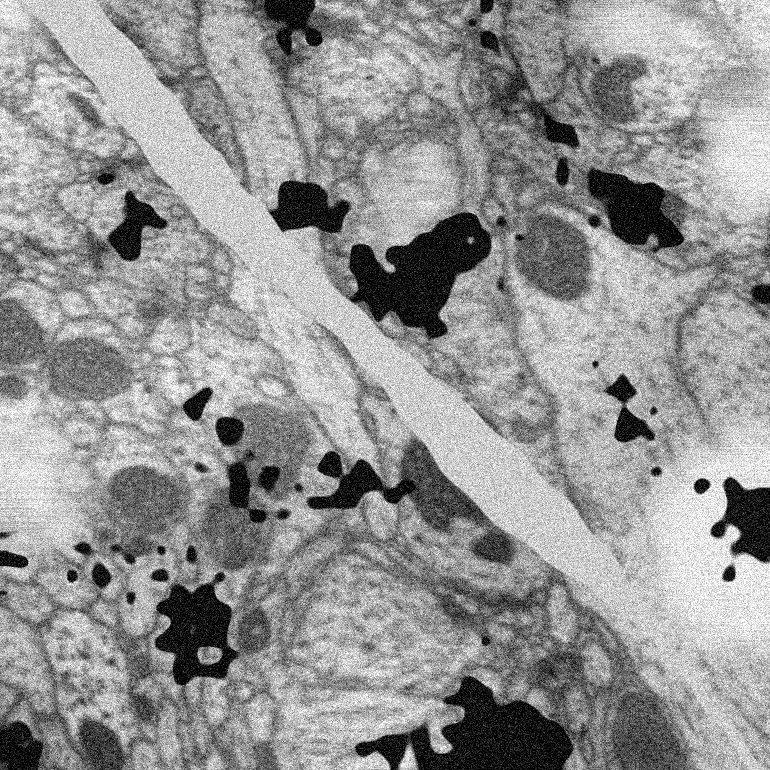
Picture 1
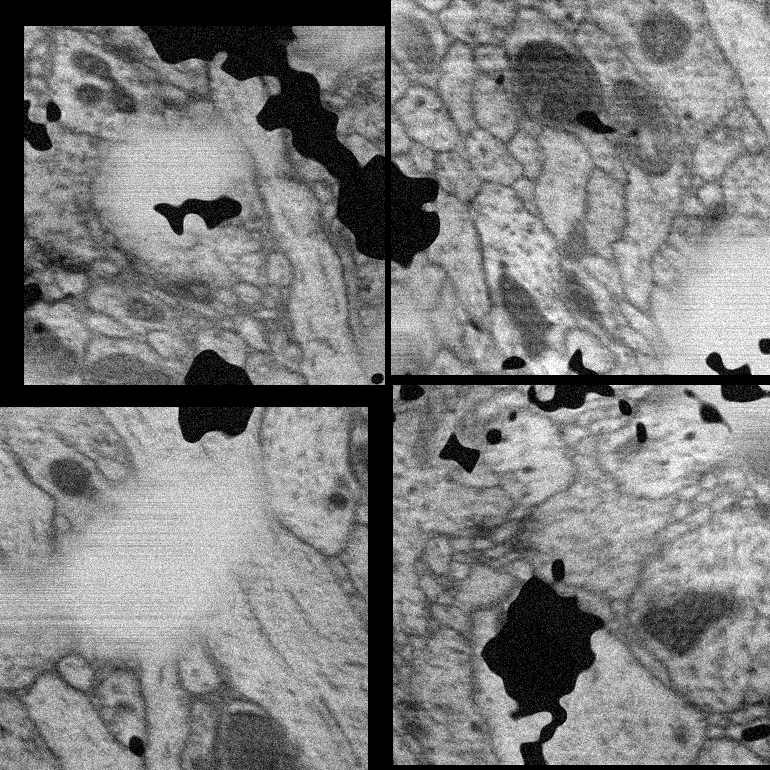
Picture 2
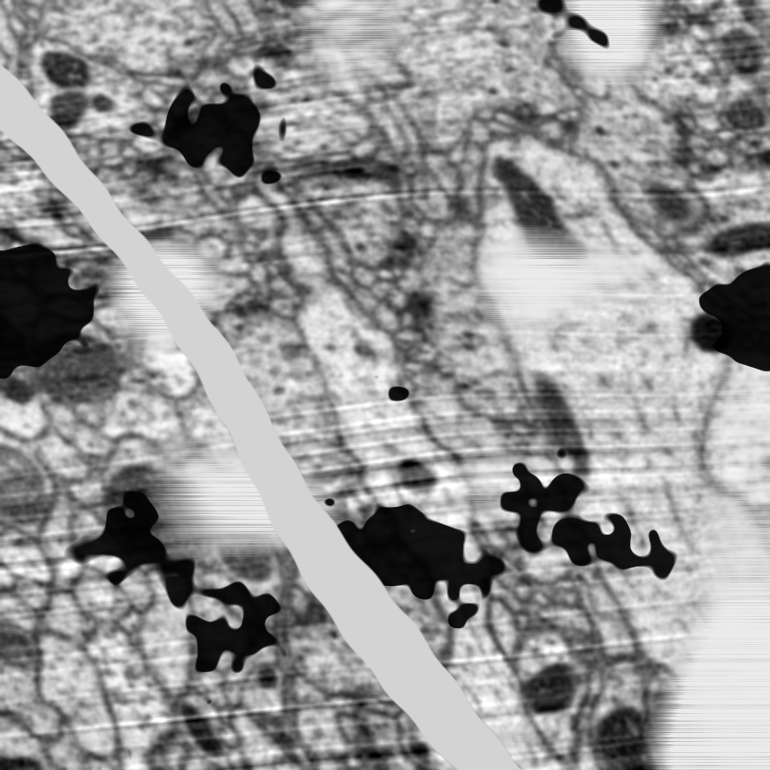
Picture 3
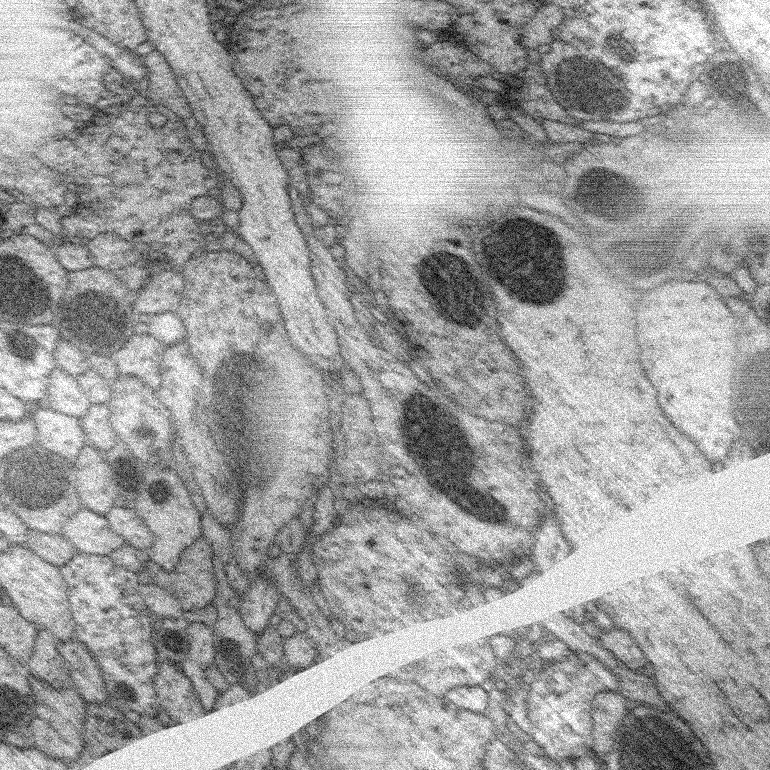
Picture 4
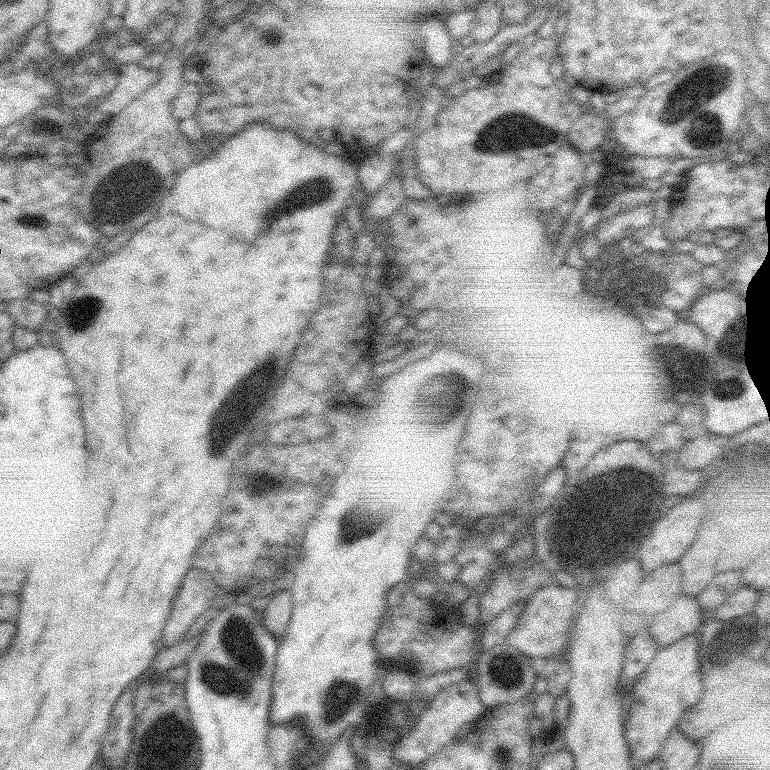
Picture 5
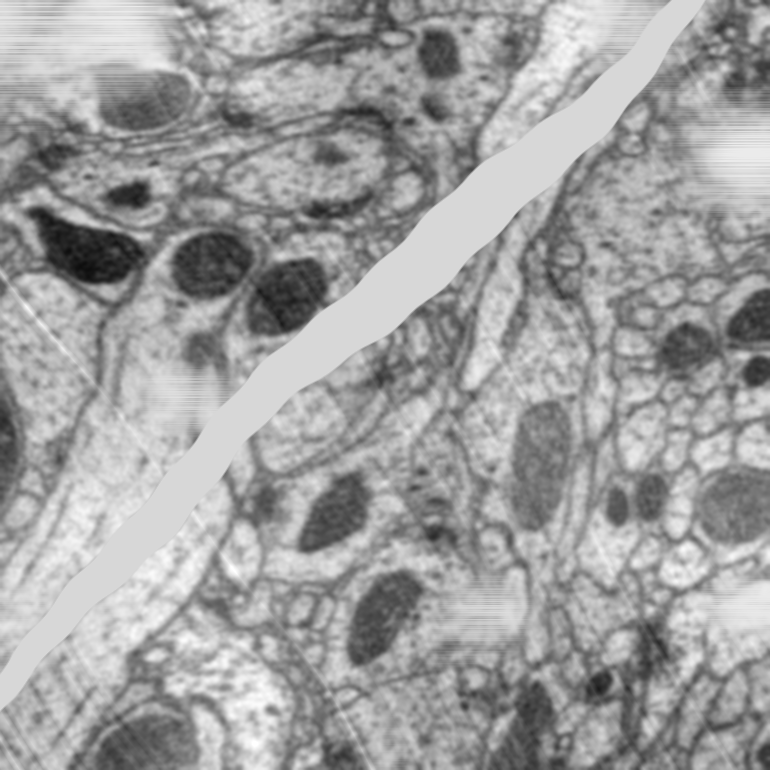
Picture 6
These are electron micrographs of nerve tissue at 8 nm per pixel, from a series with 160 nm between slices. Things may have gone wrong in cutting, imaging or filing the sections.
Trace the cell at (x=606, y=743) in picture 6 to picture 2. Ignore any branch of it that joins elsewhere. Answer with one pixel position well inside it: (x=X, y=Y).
(x=589, y=352)

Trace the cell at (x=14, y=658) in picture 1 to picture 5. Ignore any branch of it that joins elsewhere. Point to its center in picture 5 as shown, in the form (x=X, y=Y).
(x=672, y=682)

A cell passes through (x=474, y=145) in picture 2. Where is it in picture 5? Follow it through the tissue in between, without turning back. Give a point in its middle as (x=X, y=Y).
(x=658, y=590)

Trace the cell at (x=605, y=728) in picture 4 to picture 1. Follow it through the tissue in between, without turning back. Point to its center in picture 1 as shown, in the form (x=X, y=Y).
(x=597, y=667)

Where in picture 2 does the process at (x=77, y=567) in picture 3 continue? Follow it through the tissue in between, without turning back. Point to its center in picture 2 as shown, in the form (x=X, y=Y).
(x=457, y=70)

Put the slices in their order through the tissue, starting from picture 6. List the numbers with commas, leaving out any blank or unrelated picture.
6, 4, 1, 2, 3, 5

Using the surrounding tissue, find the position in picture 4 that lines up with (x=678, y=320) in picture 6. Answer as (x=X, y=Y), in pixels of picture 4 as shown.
(x=98, y=279)

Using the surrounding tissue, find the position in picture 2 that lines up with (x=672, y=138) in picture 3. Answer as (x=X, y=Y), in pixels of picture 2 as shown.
(x=678, y=495)

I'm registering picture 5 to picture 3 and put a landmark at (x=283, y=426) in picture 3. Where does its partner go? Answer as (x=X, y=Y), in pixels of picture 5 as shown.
(x=509, y=459)

